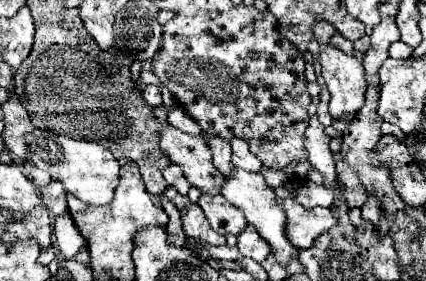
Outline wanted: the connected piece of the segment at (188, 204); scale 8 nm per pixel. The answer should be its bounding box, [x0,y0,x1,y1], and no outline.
[165,188,225,246]

